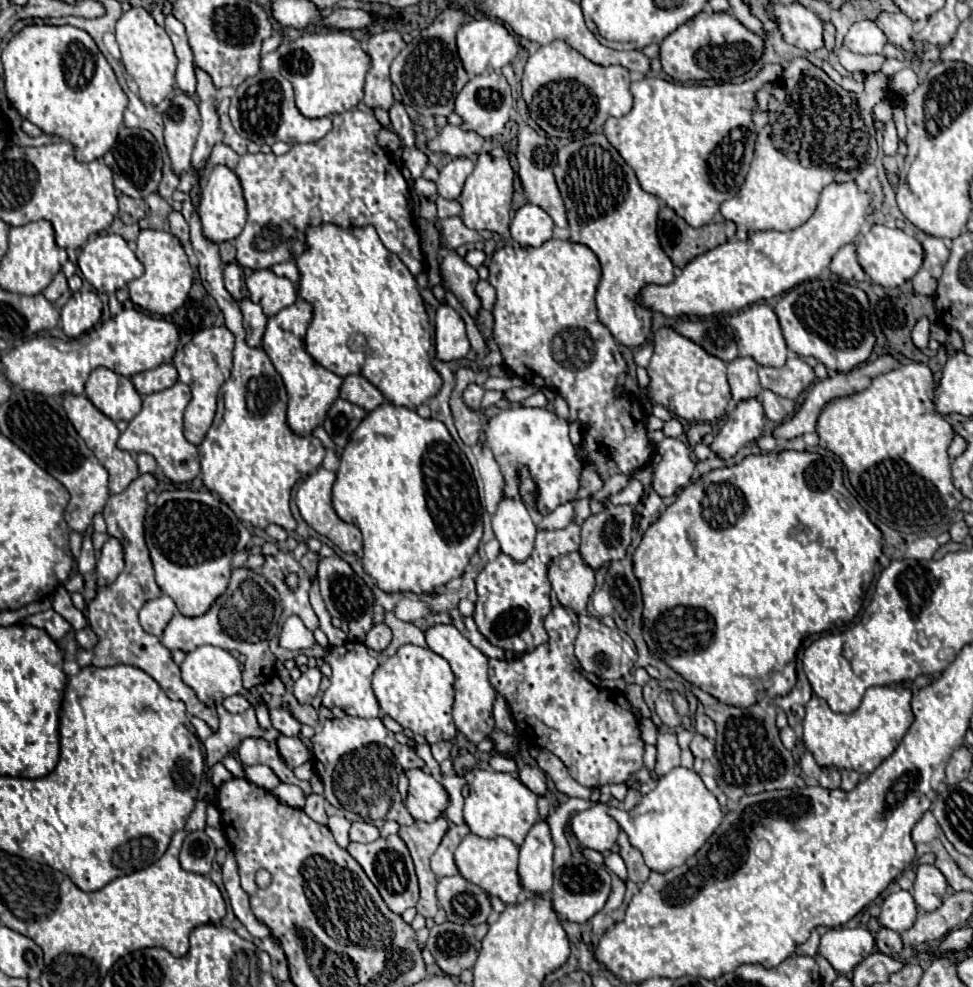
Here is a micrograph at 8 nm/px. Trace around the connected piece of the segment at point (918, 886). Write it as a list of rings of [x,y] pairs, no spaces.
[[[932,864],[918,866],[912,896],[922,910],[926,912],[936,910],[946,896],[946,888],[948,888],[948,882],[944,880],[944,874],[936,866]]]

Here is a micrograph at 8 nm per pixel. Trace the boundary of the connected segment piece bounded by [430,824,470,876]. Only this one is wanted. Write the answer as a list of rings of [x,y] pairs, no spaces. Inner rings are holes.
[[[462,824],[462,826],[450,826],[450,830],[446,832],[446,836],[442,838],[438,850],[432,854],[430,858],[430,866],[432,866],[432,872],[436,876],[454,876],[458,874],[458,868],[454,864],[454,850],[458,848],[458,844],[462,842],[462,838],[468,834],[468,826]]]

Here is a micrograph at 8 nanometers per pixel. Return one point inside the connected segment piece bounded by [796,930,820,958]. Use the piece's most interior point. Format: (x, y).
(810, 947)

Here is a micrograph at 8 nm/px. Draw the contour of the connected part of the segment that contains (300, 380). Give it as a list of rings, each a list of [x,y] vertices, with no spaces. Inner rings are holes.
[[[296,300],[292,306],[268,318],[268,326],[262,338],[262,350],[270,356],[276,372],[284,380],[288,392],[288,426],[298,436],[308,436],[318,426],[322,426],[326,412],[340,398],[340,388],[342,388],[342,378],[320,366],[306,352],[304,338],[294,332],[294,328],[306,328],[310,320],[312,320],[312,306],[304,300]]]

